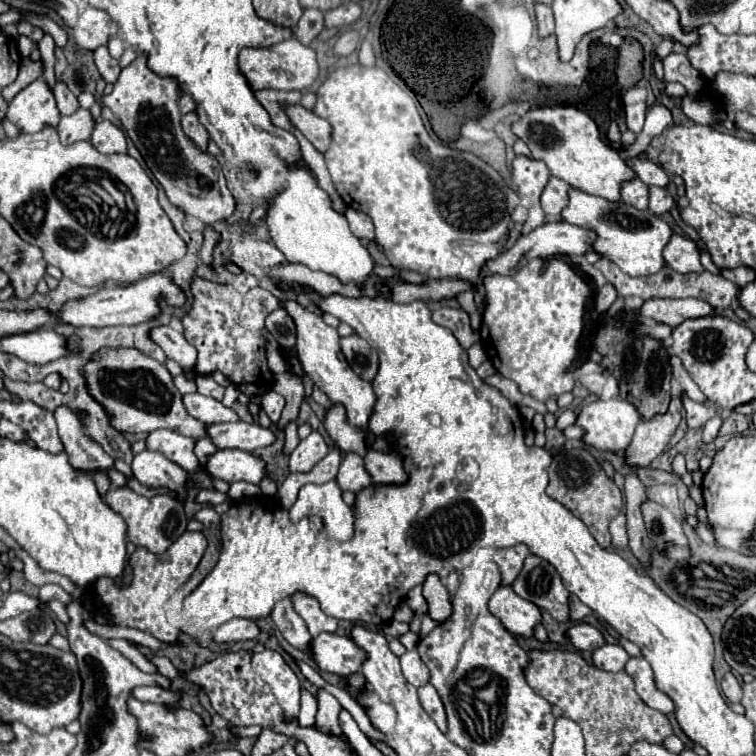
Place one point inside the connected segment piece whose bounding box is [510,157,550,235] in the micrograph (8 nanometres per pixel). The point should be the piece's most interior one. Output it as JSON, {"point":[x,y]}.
{"point":[529,176]}

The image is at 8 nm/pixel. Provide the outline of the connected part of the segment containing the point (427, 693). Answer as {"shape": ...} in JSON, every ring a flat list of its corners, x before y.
{"shape":[[426,683,424,687,418,689,418,695,420,695,420,703,422,703,424,711,436,721,438,729,440,729,442,733,446,733,446,731,448,731,448,727,446,727,446,713,444,713,444,705,442,705,442,701,440,701,438,691,436,691,430,683]]}

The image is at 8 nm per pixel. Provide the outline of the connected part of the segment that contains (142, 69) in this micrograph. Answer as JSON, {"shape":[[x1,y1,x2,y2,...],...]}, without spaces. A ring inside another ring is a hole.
{"shape":[[138,55,122,69,114,91,102,97,102,103,122,121,130,139,142,153,148,169,164,187,168,199,186,215,198,217,206,225,228,219,234,213,234,197,226,187,220,163,210,153,200,151,180,127,178,83,170,77,158,77,146,67,146,55]]}

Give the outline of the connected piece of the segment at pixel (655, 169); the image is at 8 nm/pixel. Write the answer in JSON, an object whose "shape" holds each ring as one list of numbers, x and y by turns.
{"shape":[[628,159,628,165,636,171,636,177,642,179,648,187,656,185,656,187,666,187,670,183,670,177,666,175,666,171,652,163,652,161,642,161,642,159]]}

